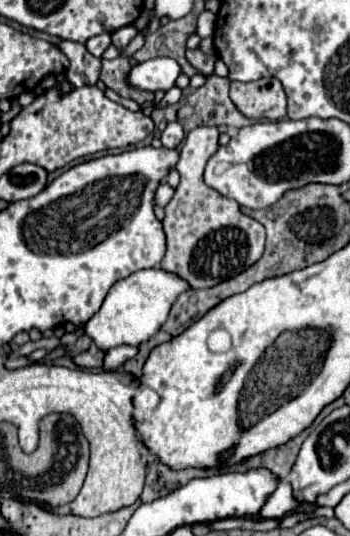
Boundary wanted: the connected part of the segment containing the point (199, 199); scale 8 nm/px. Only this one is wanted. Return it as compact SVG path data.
M196 127L188 133L176 165L180 185L176 187L170 203L164 207L166 217L162 223L168 249L160 267L182 277L192 289L214 287L220 281L242 273L264 253L266 231L262 223L244 215L234 199L220 195L202 179L206 161L218 149L218 135L216 127Z

